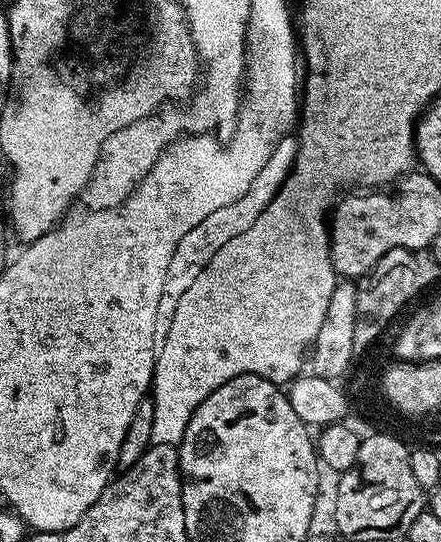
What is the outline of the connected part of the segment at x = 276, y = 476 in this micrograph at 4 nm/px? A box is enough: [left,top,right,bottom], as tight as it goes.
[177,373,321,517]

